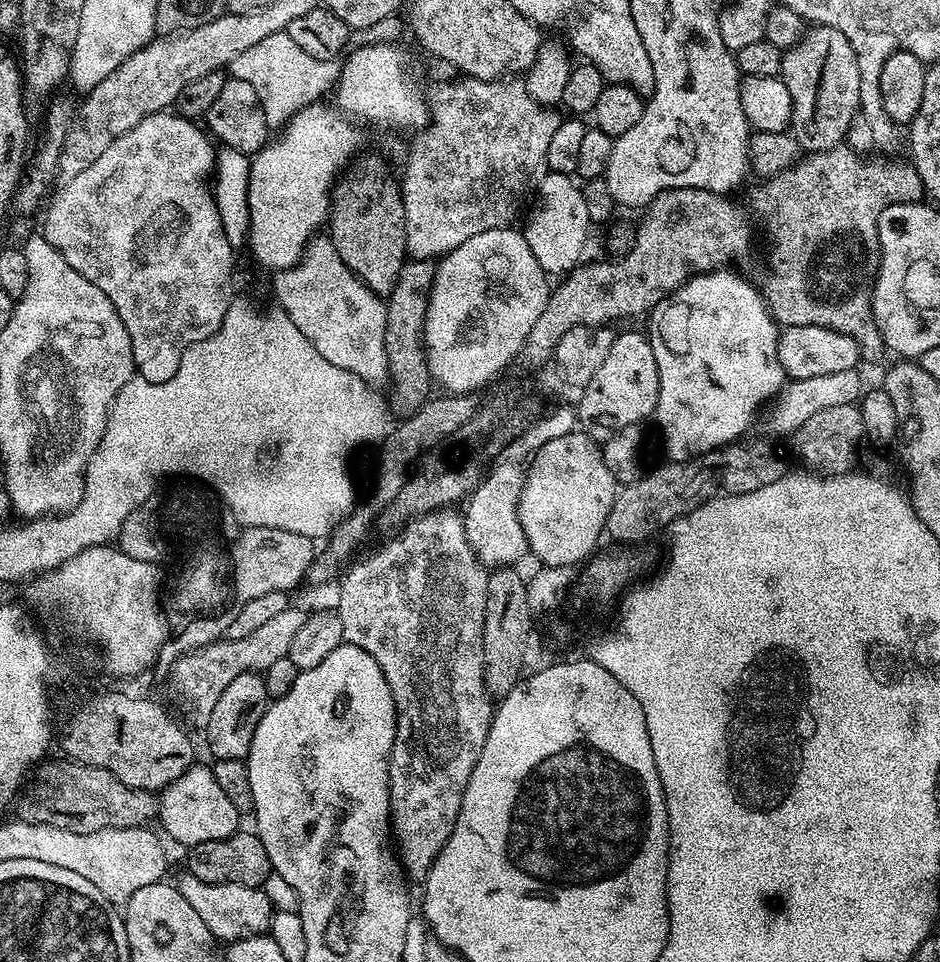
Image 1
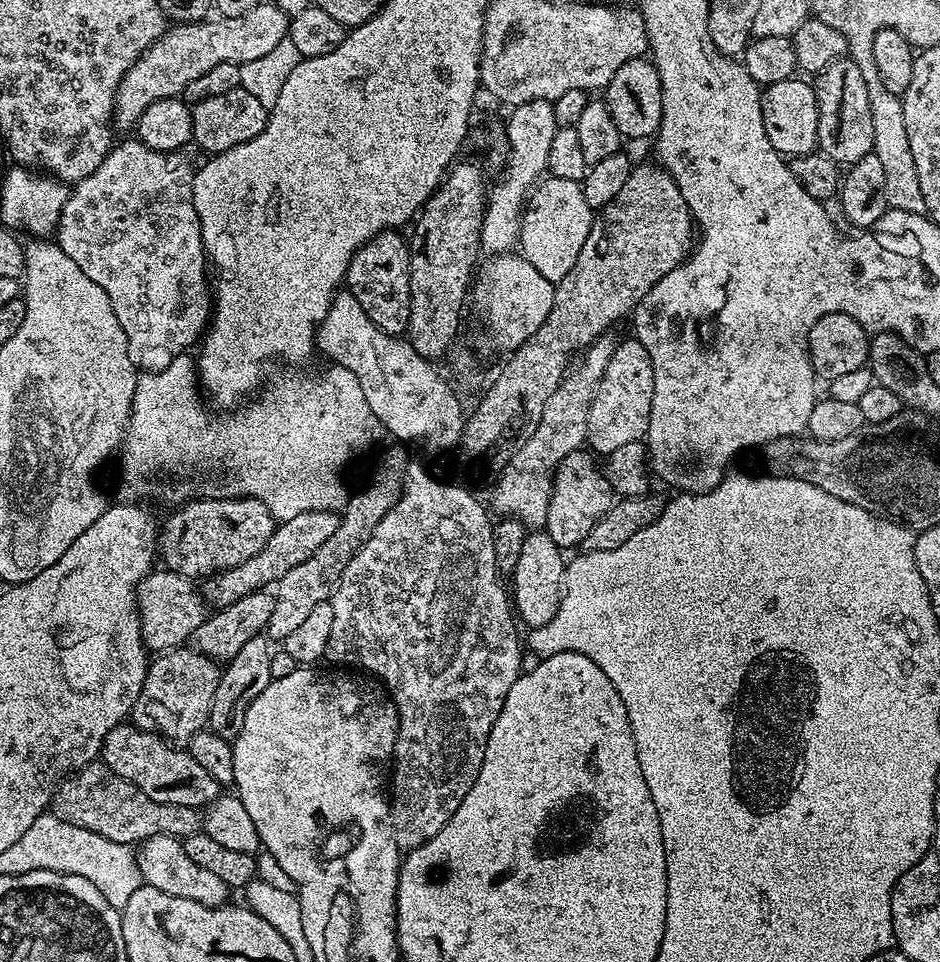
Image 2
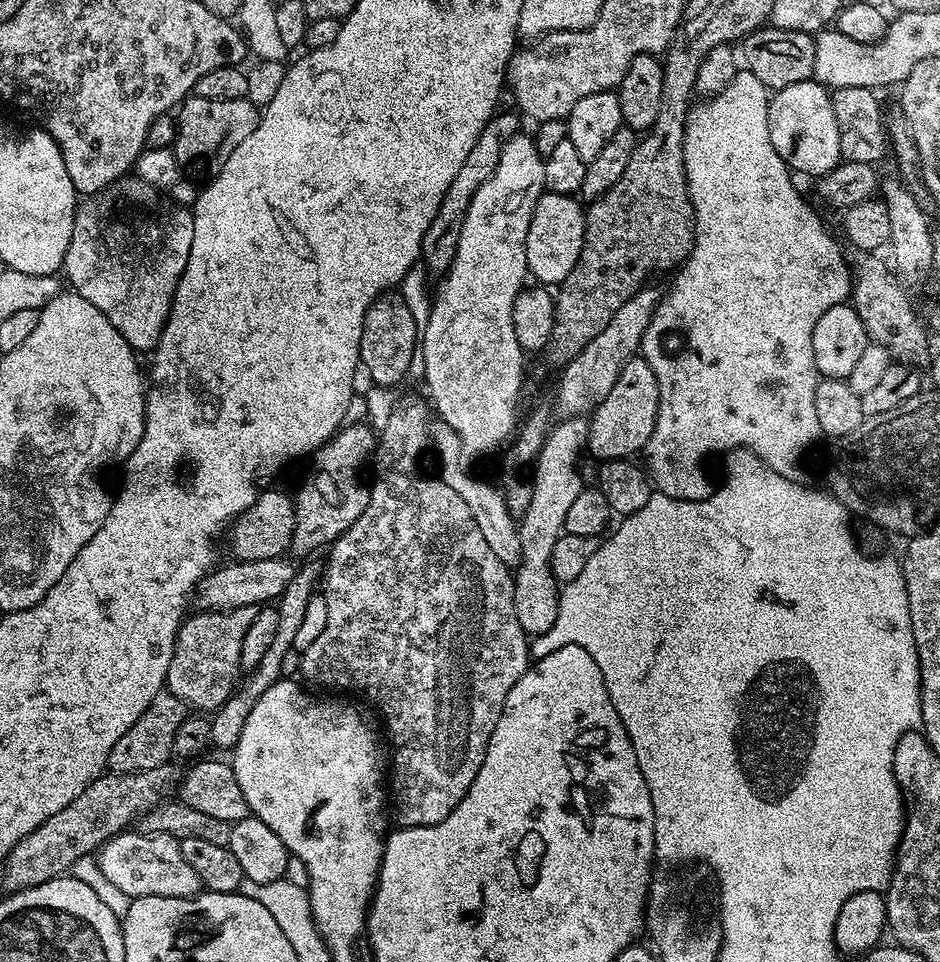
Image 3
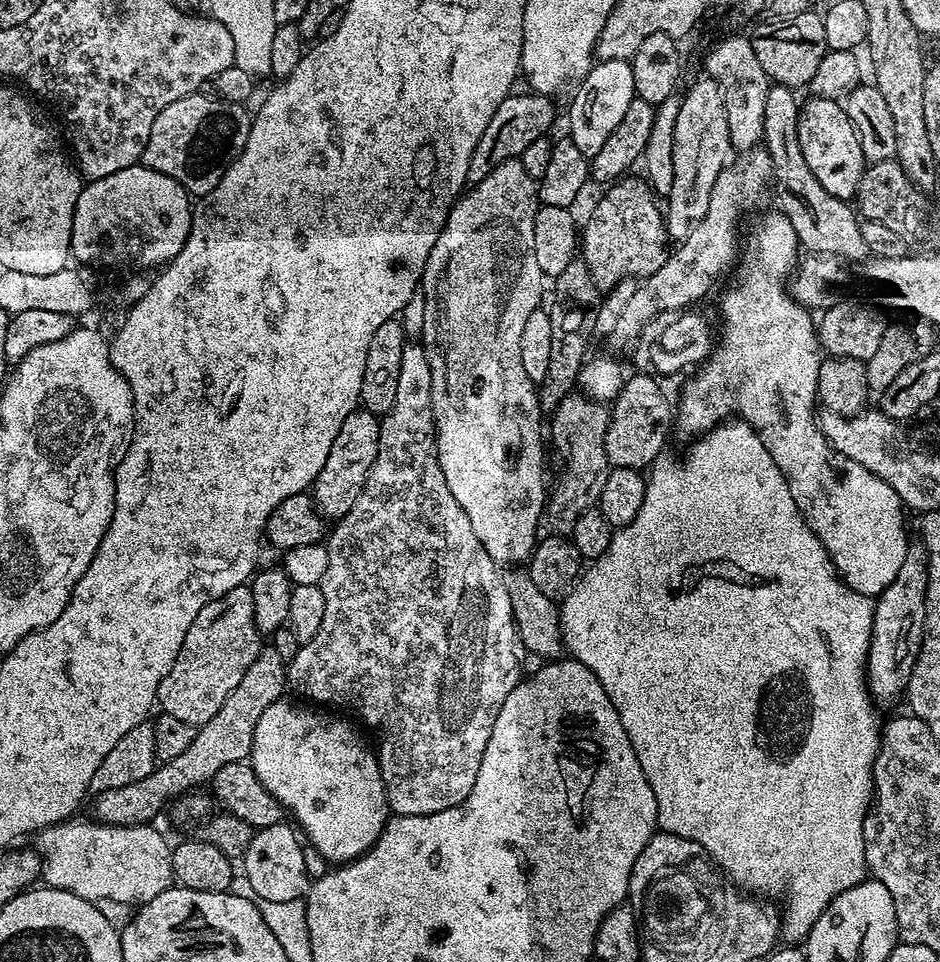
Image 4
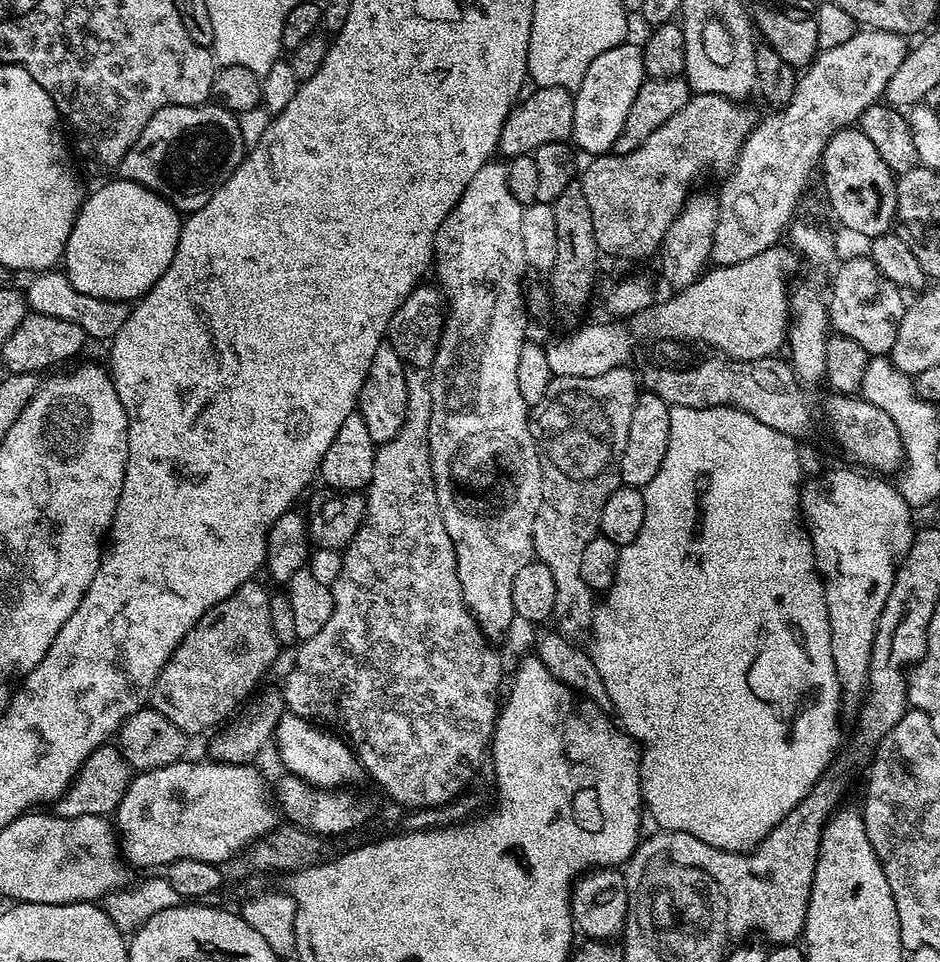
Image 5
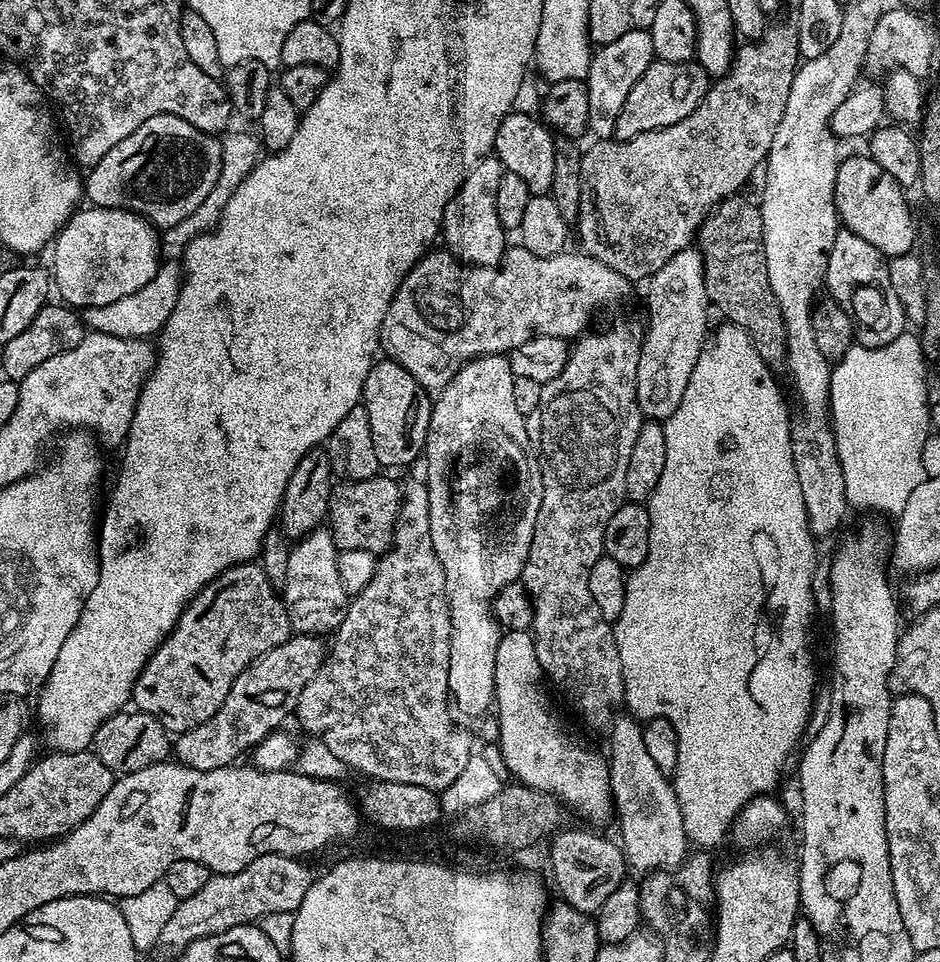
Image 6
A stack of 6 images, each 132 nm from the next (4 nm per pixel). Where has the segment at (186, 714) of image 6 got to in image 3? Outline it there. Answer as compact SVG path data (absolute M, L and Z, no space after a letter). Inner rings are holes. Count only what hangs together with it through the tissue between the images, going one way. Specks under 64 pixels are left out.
M257 605L238 606L237 608L221 608L219 610L200 610L197 616L189 615L181 623L176 635L174 654L170 658L170 670L166 681L167 691L183 702L189 709L200 714L212 714L232 697L242 676L240 659L242 658L242 638L246 638L246 630L250 630L250 622L254 622Z

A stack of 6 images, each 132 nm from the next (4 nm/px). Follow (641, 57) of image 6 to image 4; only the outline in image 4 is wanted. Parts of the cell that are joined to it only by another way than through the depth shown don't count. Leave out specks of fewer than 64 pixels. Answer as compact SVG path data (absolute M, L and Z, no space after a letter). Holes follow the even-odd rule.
M600 60L593 63L583 80L575 85L572 105L568 108L567 135L582 150L582 154L591 158L602 150L606 138L622 122L630 102L636 99L634 90L634 70L626 60Z

